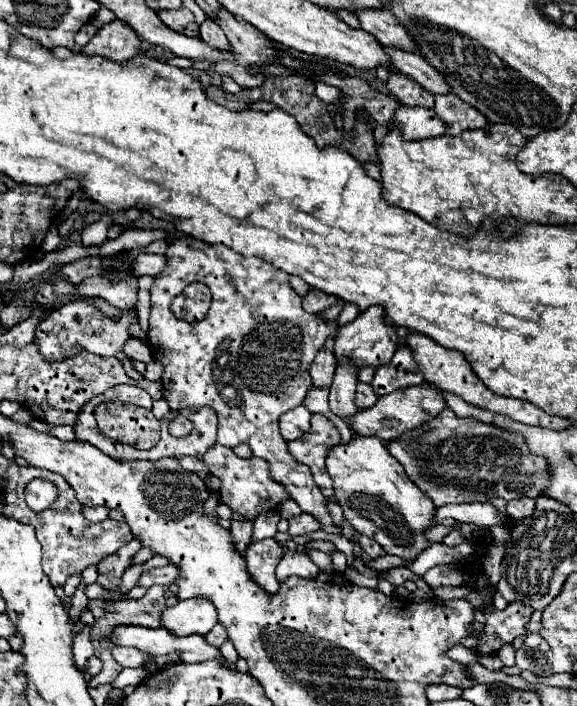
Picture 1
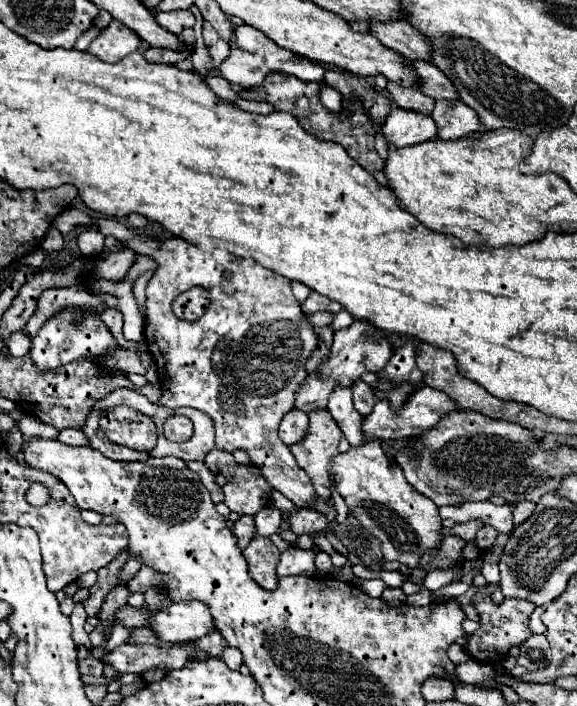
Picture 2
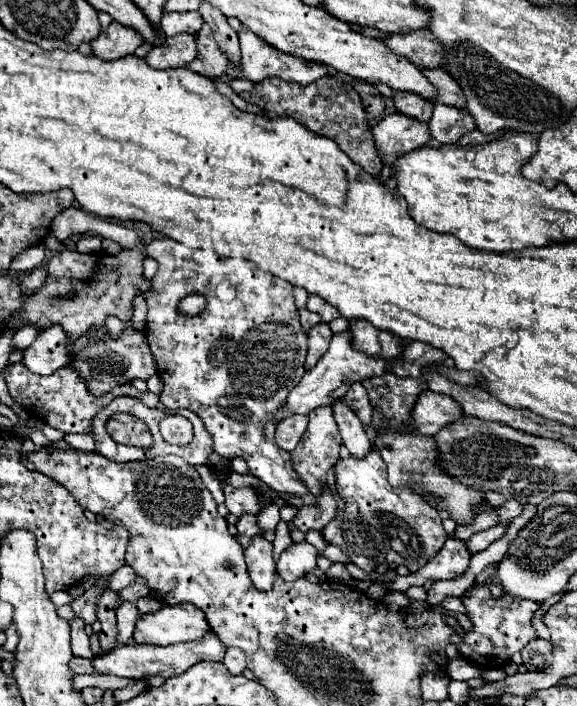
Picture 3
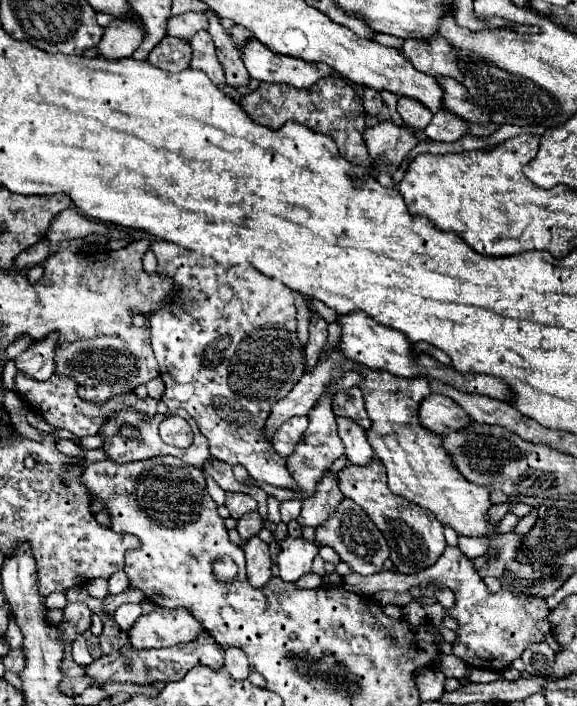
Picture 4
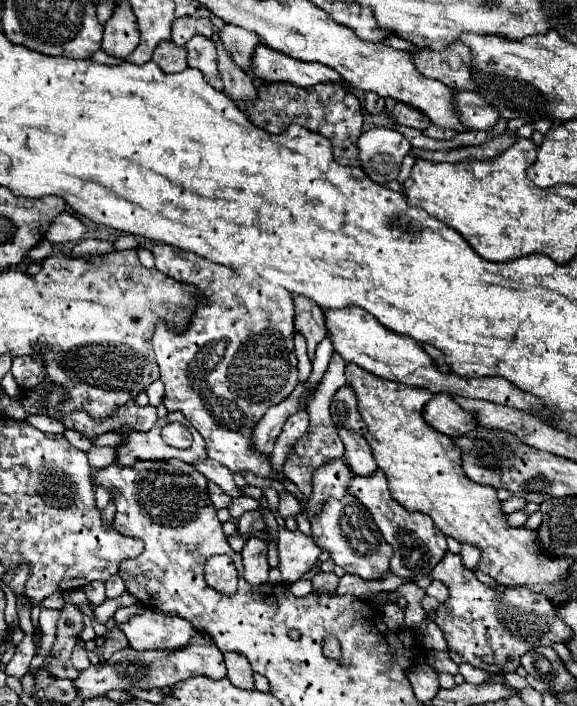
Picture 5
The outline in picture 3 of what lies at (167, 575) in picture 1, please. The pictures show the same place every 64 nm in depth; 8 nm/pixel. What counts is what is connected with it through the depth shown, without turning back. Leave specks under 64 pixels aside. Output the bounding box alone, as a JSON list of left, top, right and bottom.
[120,578,150,602]

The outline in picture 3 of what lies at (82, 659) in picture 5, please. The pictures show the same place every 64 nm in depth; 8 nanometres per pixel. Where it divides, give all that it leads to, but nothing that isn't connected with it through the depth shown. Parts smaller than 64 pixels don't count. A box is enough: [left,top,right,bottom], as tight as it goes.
[72,616,92,658]

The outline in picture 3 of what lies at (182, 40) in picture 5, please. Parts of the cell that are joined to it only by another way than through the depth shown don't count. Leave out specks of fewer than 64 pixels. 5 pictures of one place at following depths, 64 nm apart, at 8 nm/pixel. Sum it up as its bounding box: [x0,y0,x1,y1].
[160,12,204,36]

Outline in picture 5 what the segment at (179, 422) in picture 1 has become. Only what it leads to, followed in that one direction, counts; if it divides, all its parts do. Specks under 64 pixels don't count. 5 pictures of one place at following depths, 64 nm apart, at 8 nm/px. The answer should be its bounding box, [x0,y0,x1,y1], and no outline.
[162,422,192,448]

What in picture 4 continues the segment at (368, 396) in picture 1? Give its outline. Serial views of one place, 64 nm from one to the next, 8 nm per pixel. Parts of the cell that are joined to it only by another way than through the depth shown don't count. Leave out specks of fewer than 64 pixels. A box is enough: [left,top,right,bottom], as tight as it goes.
[332,386,372,430]

